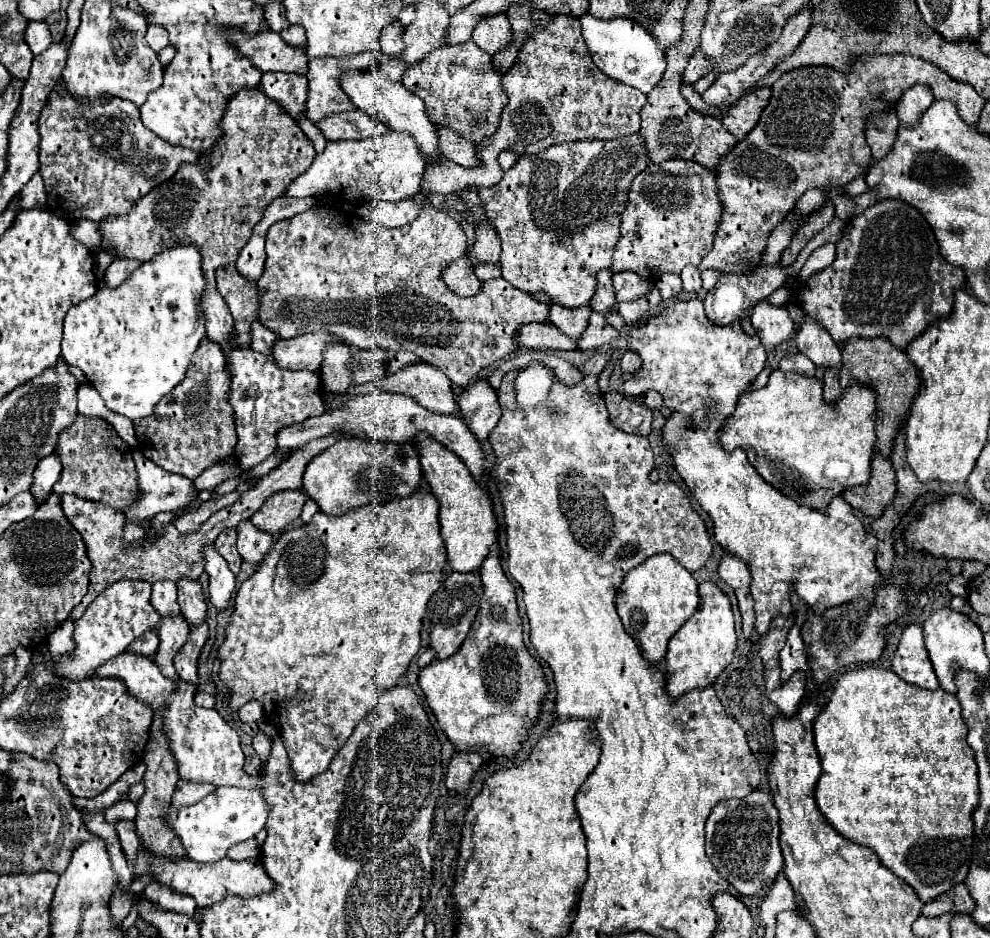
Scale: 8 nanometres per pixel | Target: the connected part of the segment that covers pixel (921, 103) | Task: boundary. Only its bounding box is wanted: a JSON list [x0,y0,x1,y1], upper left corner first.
[896,86,934,126]

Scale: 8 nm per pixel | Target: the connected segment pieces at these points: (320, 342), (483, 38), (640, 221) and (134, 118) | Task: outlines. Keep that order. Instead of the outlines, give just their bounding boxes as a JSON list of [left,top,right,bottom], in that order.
[[272,334,336,372],[472,14,512,54],[612,160,722,280],[38,88,198,222]]

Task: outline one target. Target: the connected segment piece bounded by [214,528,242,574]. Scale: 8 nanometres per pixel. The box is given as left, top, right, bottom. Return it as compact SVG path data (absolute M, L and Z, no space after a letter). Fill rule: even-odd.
M236 528L224 530L224 532L214 540L214 544L216 544L218 552L226 558L230 570L232 570L234 574L238 574L238 572L240 572L242 558L240 558L240 554L238 554L238 550L236 550Z

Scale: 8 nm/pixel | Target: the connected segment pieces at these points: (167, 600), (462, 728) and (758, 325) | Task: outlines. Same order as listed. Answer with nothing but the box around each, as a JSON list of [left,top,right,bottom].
[[152,580,180,616],[418,552,548,758],[752,300,794,350]]

